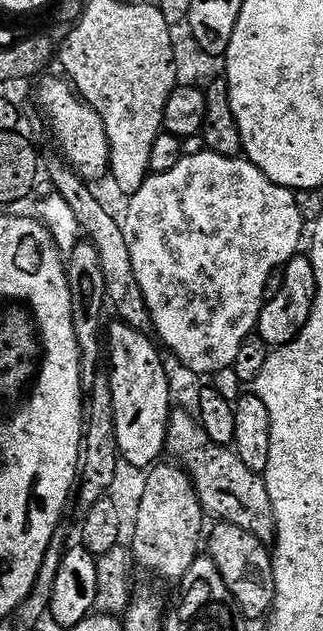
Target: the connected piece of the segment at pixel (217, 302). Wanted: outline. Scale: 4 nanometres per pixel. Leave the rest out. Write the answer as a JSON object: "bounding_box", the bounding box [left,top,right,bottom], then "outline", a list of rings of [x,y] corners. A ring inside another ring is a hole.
{"bounding_box":[121,149,302,376],"outline":[[[199,149],[195,155],[183,154],[180,165],[168,173],[150,175],[140,185],[136,194],[129,196],[126,207],[126,219],[121,220],[124,229],[124,241],[128,241],[128,253],[132,257],[132,269],[136,269],[136,281],[140,281],[140,289],[144,293],[144,301],[148,301],[150,316],[154,322],[154,331],[161,346],[171,351],[184,366],[198,375],[209,376],[225,367],[233,367],[236,353],[240,345],[249,335],[255,334],[262,305],[267,298],[266,286],[270,283],[270,274],[277,272],[289,259],[299,254],[302,243],[302,207],[298,204],[299,196],[288,187],[273,183],[256,164],[245,157],[233,155],[217,155],[214,151]]]}

